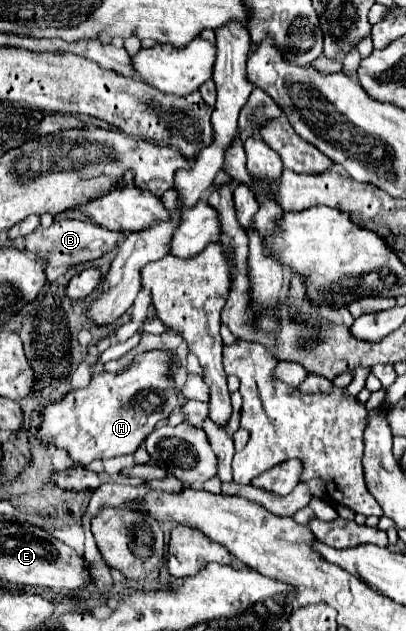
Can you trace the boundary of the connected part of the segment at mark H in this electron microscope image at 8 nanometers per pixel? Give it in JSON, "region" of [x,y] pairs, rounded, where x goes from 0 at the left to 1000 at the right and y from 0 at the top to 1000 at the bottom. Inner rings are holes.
{"region":[[[374,555],[335,564],[330,577],[300,593],[236,593],[212,615],[182,618],[148,637],[118,640],[103,650],[103,672],[89,685],[89,694],[108,707],[133,707],[167,716],[167,723],[197,739],[212,739],[227,729],[330,719],[374,678],[409,666],[414,656],[453,637],[443,618],[414,602],[414,577],[414,558]]]}

